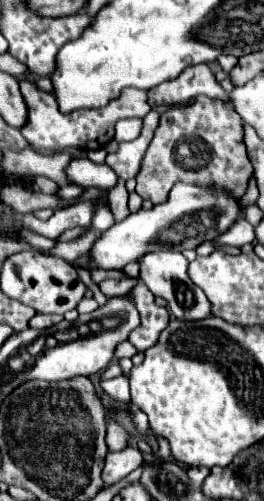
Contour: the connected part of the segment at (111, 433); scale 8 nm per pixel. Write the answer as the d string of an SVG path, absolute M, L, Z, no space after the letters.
M110 422L108 424L108 434L106 434L106 442L108 442L108 452L118 452L126 446L128 440L128 430L118 424L118 422Z

